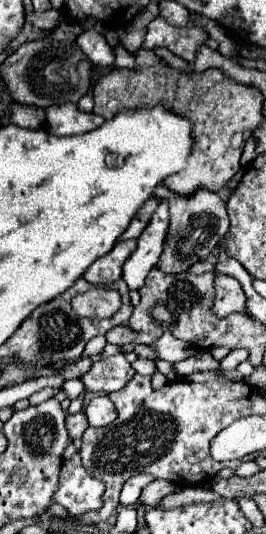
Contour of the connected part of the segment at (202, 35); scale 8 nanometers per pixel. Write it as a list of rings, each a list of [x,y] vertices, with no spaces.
[[[155,17],[149,27],[143,41],[143,49],[155,51],[157,47],[169,49],[173,55],[185,59],[187,63],[193,63],[195,51],[199,45],[207,41],[207,31],[201,27],[187,25],[183,29],[169,25],[163,17]]]

